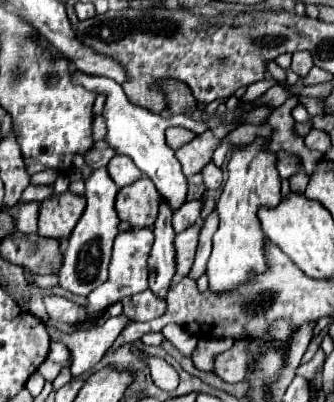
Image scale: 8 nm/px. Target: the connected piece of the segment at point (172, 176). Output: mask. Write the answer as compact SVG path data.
M73 71L71 81L75 85L83 85L85 89L89 89L95 95L105 95L105 105L103 105L103 119L107 123L105 143L109 147L113 147L117 153L129 155L135 161L135 165L155 183L161 197L173 209L177 209L185 201L187 179L181 173L181 165L175 159L175 151L165 141L165 129L171 126L182 126L196 134L201 134L209 128L209 125L193 121L193 119L184 115L161 117L159 113L153 113L153 111L149 111L141 105L133 105L129 101L129 97L125 95L123 87L109 77L97 77L97 75L87 75L87 73L81 73L81 71Z

